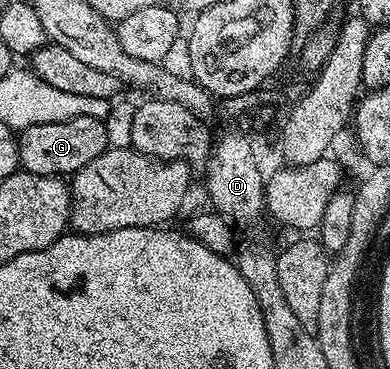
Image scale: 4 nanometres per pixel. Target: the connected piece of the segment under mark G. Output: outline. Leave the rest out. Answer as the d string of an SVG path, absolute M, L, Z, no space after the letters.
M78 116L74 120L62 120L50 124L34 124L19 131L20 164L23 169L38 176L71 176L90 160L109 150L104 122L90 116Z

